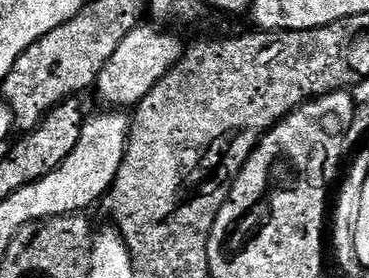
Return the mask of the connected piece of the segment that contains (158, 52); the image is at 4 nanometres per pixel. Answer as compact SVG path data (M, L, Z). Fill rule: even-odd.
M139 25L123 37L119 49L111 53L111 61L103 65L95 84L99 98L113 109L133 109L155 89L155 85L172 69L185 54L186 44L181 43L177 35L169 31L160 31L157 27ZM129 107L129 108L125 108Z

